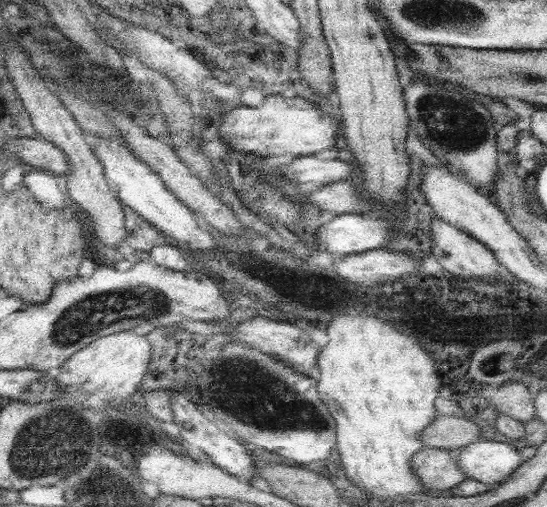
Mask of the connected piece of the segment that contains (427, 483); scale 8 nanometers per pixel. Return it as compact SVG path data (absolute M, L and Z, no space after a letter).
M423 447L410 457L410 467L419 478L422 491L451 489L465 480L455 454L454 451Z

